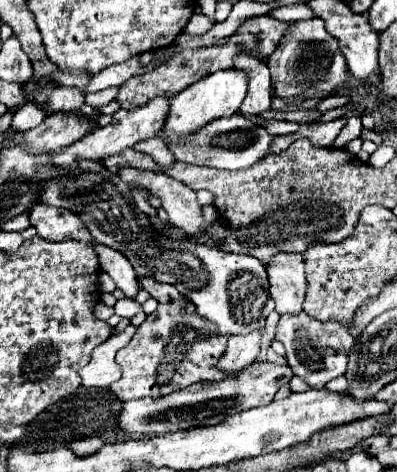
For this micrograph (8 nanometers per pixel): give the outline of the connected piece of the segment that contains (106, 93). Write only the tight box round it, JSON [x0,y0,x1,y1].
[86,87,118,109]

